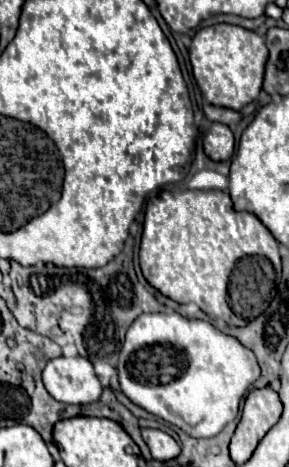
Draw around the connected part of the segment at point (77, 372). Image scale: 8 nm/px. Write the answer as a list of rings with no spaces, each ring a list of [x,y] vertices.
[[[82,356],[54,358],[42,370],[48,394],[62,404],[90,404],[102,394],[102,384],[90,360]]]

